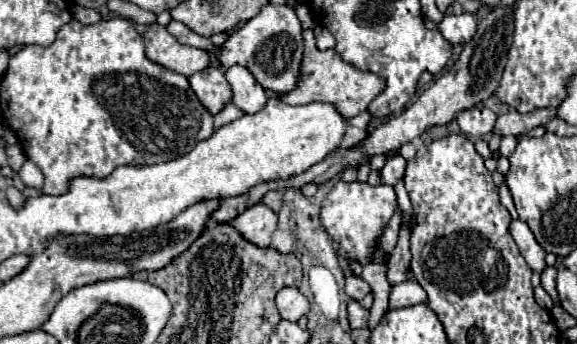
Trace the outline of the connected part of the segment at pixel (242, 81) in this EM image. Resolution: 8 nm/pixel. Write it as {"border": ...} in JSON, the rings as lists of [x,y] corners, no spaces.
{"border":[[[232,66],[226,70],[226,80],[232,86],[234,98],[232,102],[246,114],[256,114],[258,110],[264,108],[268,94],[266,90],[256,82],[252,72],[244,66]]]}

